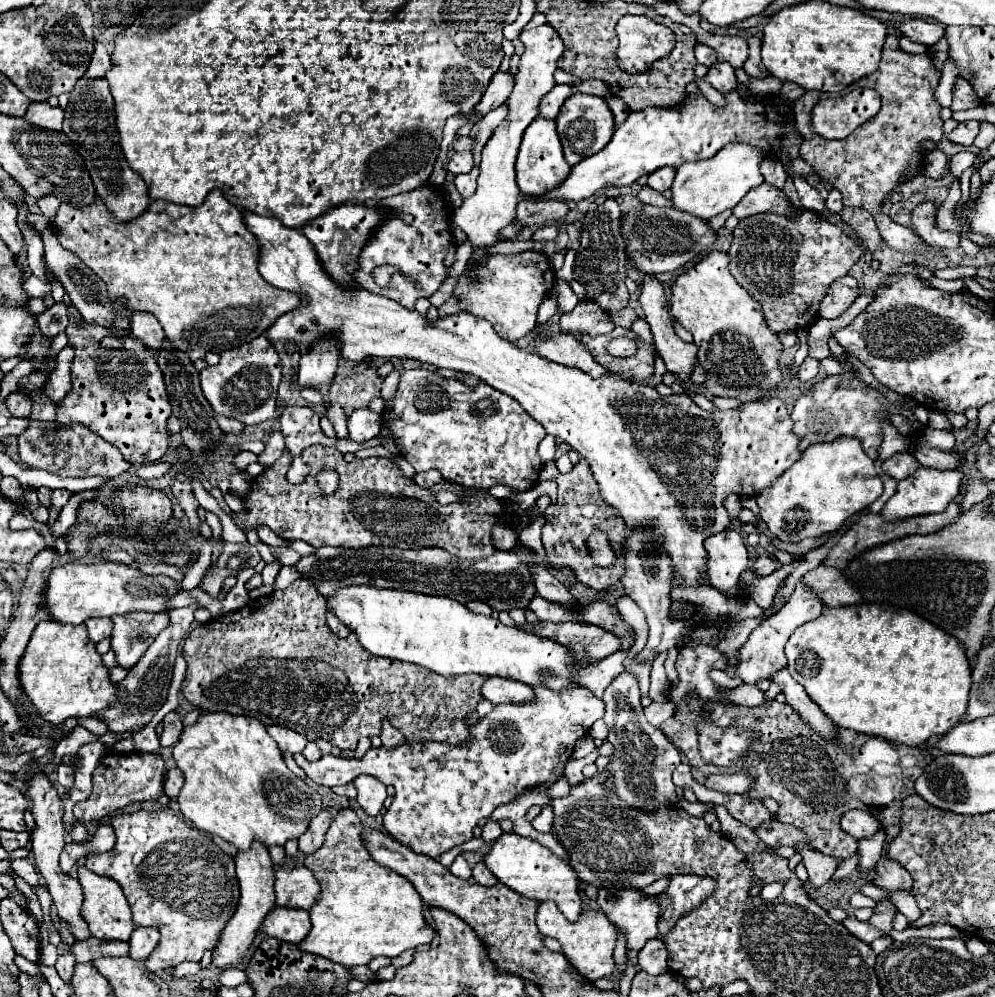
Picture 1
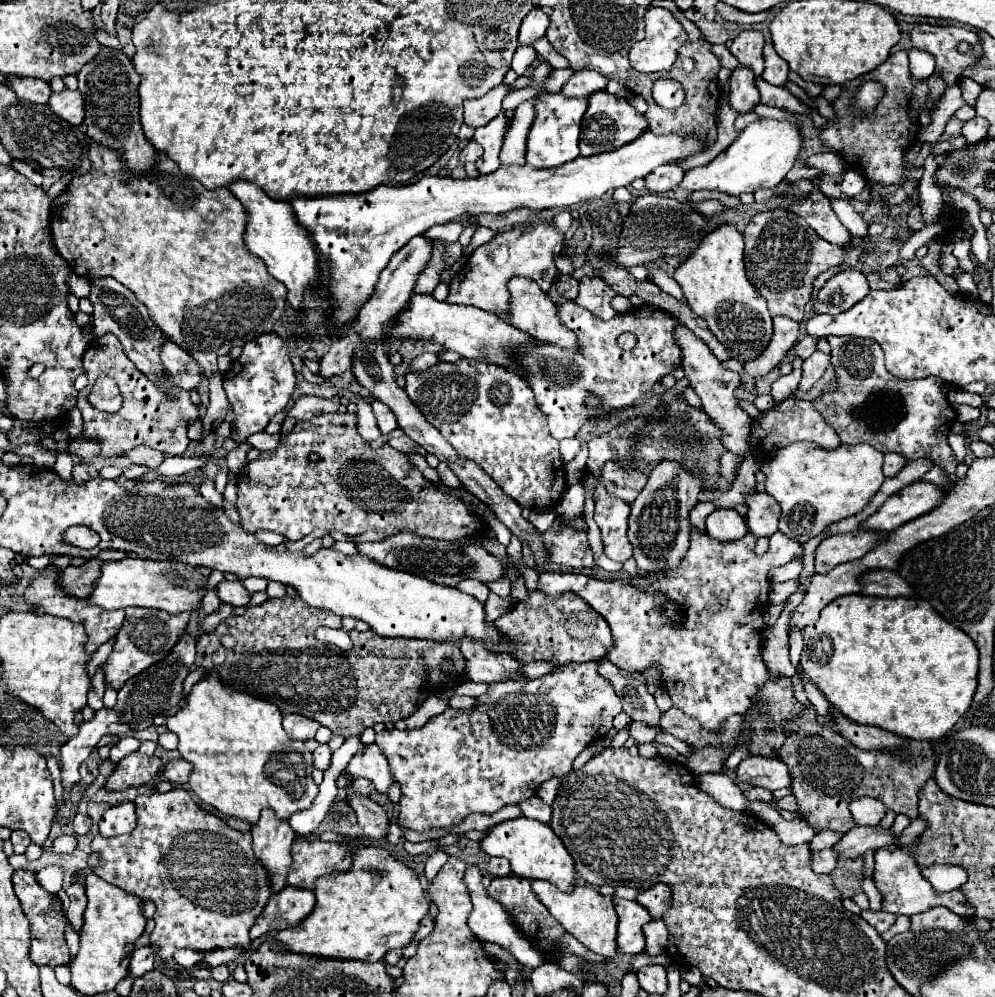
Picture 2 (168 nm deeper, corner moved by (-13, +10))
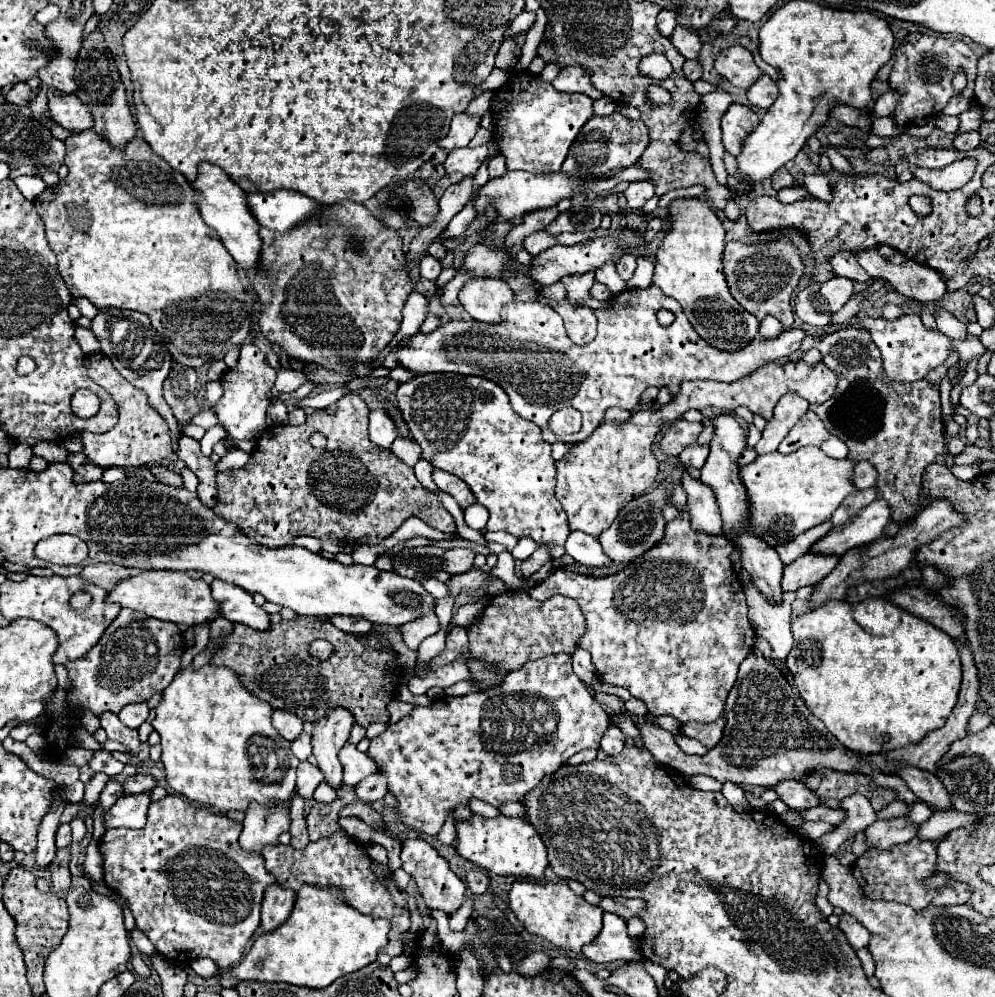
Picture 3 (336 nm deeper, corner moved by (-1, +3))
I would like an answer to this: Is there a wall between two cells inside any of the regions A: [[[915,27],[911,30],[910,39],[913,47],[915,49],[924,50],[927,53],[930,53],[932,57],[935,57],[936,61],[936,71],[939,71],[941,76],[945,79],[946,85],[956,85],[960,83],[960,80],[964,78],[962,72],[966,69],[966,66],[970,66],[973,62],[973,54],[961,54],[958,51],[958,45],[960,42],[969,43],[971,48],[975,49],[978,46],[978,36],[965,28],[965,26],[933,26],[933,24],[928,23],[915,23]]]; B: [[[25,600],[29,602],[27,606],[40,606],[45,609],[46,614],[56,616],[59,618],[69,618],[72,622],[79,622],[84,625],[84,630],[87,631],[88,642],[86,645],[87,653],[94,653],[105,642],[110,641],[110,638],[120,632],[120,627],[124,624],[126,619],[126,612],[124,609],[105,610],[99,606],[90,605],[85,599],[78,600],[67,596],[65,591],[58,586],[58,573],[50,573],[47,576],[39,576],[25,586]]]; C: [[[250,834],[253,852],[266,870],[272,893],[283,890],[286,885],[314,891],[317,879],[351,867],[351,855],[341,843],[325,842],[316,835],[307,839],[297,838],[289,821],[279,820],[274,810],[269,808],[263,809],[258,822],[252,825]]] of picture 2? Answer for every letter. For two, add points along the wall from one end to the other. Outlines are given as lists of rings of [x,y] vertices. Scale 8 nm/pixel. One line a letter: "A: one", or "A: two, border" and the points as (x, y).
A: one
B: one
C: two, border (297, 838), (290, 848), (291, 863), (285, 878), (286, 884)

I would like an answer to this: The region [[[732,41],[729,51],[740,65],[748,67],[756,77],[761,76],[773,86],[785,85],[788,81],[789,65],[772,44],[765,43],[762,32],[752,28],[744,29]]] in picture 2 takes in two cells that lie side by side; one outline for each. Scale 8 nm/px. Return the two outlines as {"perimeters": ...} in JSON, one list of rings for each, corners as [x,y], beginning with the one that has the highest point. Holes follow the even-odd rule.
{"perimeters":[[[[752,28],[744,29],[732,41],[729,51],[739,64],[751,69],[756,77],[761,76],[764,71],[763,49],[766,44],[762,32]]],[[[765,44],[763,49],[764,71],[761,74],[763,80],[777,87],[783,87],[788,81],[789,65],[787,61],[775,51],[772,44]]]]}

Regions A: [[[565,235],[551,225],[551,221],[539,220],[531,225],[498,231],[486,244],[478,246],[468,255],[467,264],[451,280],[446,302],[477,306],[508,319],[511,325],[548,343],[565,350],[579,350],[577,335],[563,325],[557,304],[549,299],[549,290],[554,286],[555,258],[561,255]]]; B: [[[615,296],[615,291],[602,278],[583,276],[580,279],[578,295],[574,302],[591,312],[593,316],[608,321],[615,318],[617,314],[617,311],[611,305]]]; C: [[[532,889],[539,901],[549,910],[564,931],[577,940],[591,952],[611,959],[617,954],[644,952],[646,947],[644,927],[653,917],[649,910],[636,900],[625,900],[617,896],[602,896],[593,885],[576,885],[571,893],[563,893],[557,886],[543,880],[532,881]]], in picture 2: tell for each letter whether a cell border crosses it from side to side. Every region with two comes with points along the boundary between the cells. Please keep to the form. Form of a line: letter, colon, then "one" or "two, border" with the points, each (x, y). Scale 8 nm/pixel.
A: two, border (546, 294), (528, 277), (515, 276), (507, 284), (507, 288), (510, 291), (508, 318)
B: one
C: two, border (613, 898), (613, 907), (618, 920), (616, 946), (619, 951)

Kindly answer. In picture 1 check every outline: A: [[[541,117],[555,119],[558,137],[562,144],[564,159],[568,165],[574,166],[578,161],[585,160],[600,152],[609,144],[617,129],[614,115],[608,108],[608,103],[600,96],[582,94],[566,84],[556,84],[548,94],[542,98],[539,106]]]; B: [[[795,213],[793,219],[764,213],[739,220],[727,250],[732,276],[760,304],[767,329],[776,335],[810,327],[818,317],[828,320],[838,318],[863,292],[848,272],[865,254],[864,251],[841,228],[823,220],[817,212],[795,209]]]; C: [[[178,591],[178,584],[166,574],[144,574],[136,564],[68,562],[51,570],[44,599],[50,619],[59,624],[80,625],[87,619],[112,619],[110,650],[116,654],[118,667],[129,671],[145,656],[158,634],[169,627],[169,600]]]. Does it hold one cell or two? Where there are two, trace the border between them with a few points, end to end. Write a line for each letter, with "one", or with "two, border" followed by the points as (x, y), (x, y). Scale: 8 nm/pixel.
A: two, border (575, 90), (561, 105), (557, 116), (554, 118)
B: two, border (847, 275), (838, 277), (827, 288), (817, 305), (817, 314), (819, 316)
C: two, border (166, 613), (130, 611), (124, 614), (113, 615), (110, 618)

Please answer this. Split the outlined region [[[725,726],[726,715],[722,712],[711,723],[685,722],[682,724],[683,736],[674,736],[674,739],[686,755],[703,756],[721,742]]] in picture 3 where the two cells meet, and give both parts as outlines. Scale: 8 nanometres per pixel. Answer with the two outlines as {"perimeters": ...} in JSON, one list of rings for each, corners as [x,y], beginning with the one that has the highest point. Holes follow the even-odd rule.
{"perimeters":[[[[722,712],[722,715],[711,723],[685,722],[682,724],[682,733],[683,736],[699,741],[707,750],[710,750],[721,742],[725,726],[726,715]]],[[[674,736],[676,743],[680,746],[681,751],[686,755],[703,756],[708,753],[707,748],[700,744],[699,741],[687,738],[686,736]]]]}

